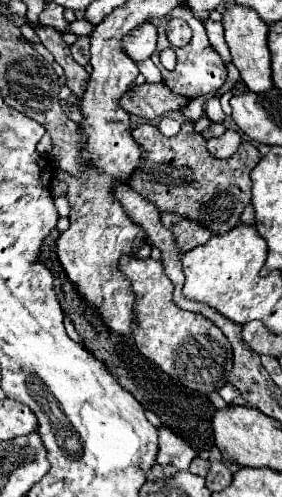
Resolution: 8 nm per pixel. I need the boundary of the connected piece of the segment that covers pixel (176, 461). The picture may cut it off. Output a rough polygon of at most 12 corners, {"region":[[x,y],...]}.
{"region":[[158,427],[158,465],[186,471],[196,453]]}

